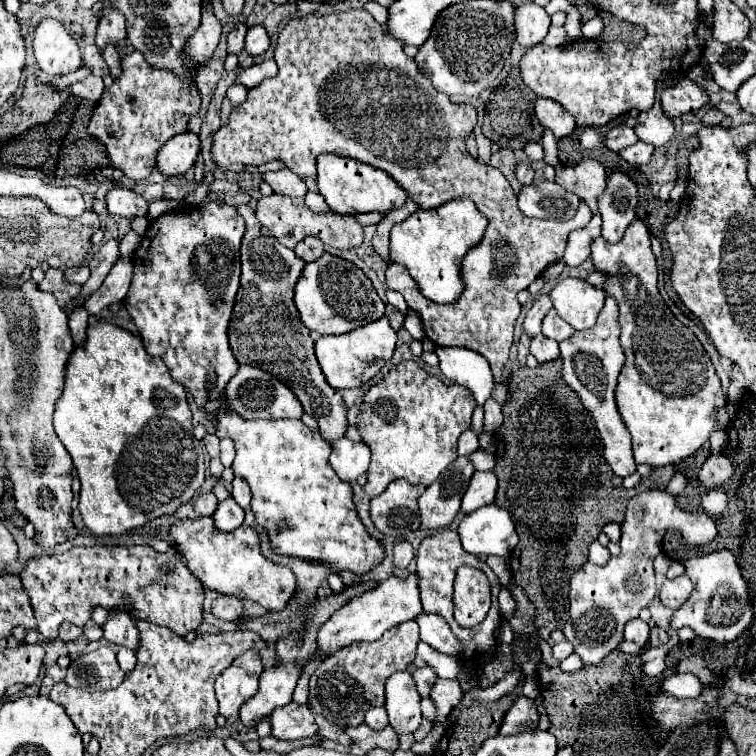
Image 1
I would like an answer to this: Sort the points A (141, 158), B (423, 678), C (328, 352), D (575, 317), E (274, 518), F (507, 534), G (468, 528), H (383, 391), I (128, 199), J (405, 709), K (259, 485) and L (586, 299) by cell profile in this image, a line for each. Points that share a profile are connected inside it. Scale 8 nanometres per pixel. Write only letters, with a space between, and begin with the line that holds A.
A
B
C
D L
E K
F G
H
I
J

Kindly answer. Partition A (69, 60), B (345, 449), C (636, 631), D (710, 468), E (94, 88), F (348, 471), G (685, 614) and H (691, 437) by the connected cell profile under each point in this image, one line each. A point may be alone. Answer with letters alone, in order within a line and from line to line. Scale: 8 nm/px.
A
B F
C
D
E
G
H

